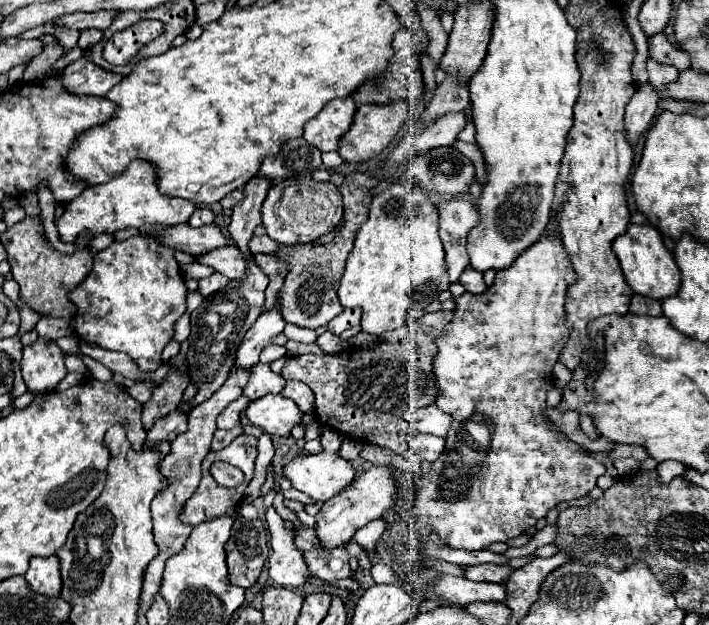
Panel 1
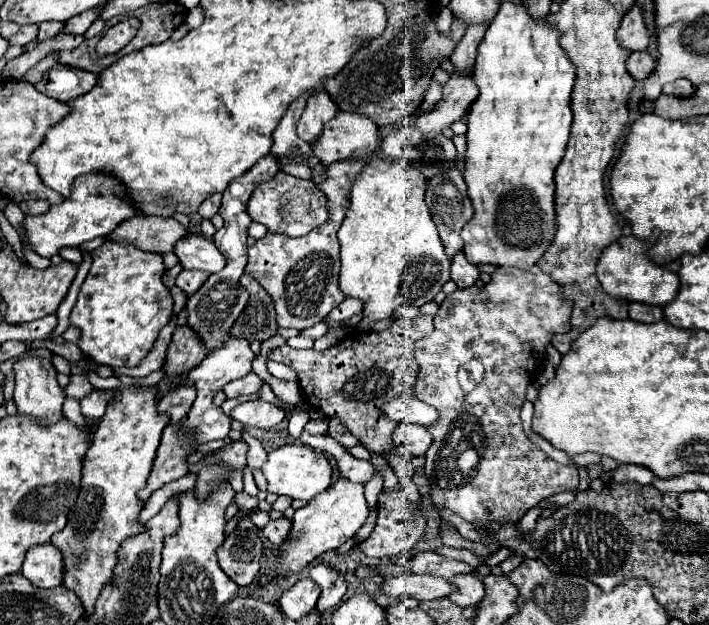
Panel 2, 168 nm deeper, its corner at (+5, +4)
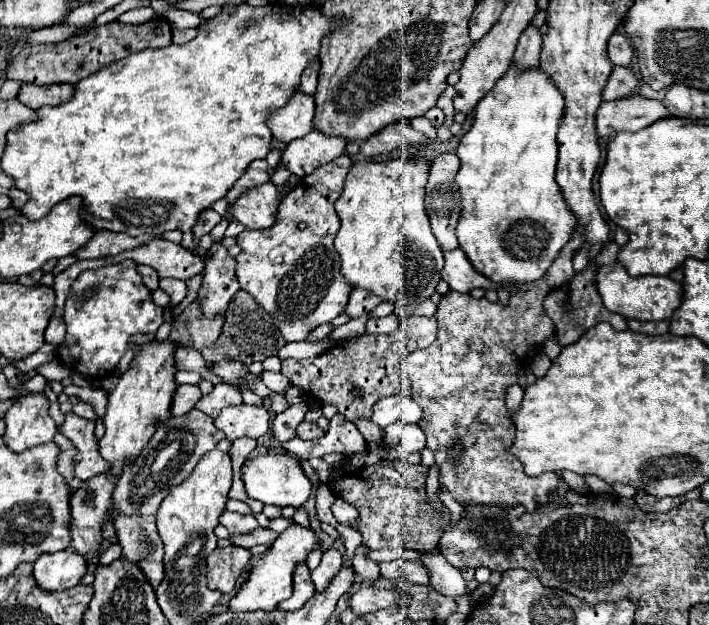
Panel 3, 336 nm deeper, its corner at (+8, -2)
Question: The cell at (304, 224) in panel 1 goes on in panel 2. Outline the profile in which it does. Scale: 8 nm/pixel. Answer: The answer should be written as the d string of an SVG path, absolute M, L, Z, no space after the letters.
M279 171L271 181L259 183L249 199L247 213L255 223L265 225L273 233L285 233L289 237L301 237L313 227L327 221L327 199L313 181L305 181Z

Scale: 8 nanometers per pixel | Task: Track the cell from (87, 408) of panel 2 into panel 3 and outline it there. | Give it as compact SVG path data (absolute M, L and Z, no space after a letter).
M78 401L78 403L74 405L74 413L76 413L76 415L80 415L80 417L86 417L86 419L92 419L92 421L96 421L96 419L98 419L98 415L96 415L94 407L92 407L90 403L84 403L84 401Z

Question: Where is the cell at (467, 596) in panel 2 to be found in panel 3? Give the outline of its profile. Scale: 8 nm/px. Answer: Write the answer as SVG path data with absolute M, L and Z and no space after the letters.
M438 551L426 553L422 557L422 563L428 567L430 571L430 585L446 597L458 597L458 595L466 595L466 581L460 575L460 569L452 567Z

